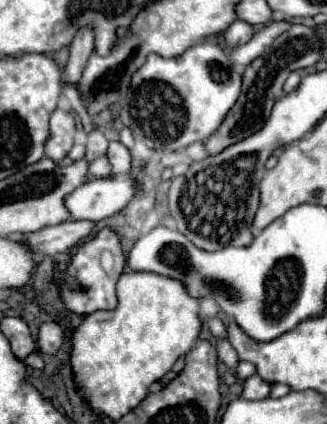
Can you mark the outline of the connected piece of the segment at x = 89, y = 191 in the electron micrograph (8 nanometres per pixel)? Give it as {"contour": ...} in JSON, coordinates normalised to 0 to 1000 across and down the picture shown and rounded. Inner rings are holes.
{"contour":[[[398,413],[281,422],[202,465],[202,488],[220,517],[312,521],[367,502],[422,450],[422,427]]]}

